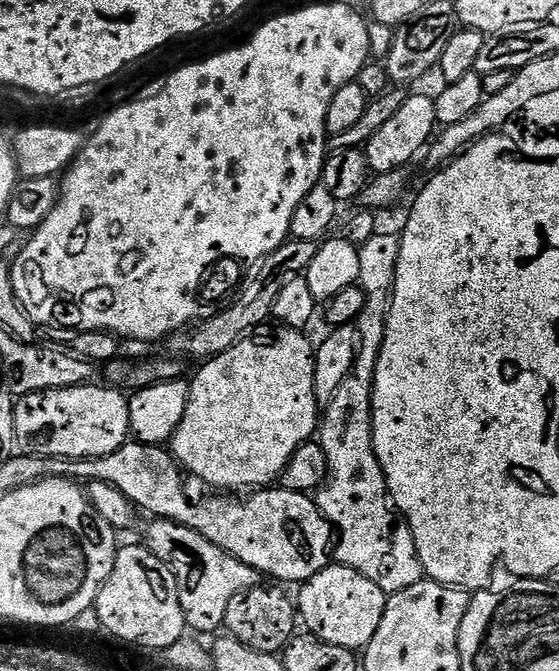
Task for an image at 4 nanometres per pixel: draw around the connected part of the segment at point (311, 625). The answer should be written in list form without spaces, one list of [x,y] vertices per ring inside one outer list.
[[[335,562],[299,585],[298,592],[298,616],[303,627],[305,624],[308,627],[305,629],[322,642],[353,650],[367,648],[374,634],[378,634],[389,597],[389,593],[374,586],[374,582],[358,574],[358,570],[350,570],[346,565]]]

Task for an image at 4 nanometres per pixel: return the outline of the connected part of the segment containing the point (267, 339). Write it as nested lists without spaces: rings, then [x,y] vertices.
[[[272,326],[264,331],[259,334],[249,334],[243,340],[238,341],[233,348],[227,348],[226,351],[220,352],[217,356],[205,359],[197,367],[201,368],[197,370],[196,377],[191,377],[186,414],[182,418],[178,430],[172,435],[170,451],[185,472],[197,476],[198,479],[208,485],[209,489],[232,490],[228,488],[248,488],[247,490],[260,490],[265,486],[275,485],[279,481],[280,475],[286,470],[290,458],[294,458],[296,451],[307,440],[313,439],[317,435],[322,423],[322,406],[316,400],[316,391],[314,390],[314,362],[316,361],[314,344],[311,344],[304,337],[305,333],[303,331],[294,328]]]

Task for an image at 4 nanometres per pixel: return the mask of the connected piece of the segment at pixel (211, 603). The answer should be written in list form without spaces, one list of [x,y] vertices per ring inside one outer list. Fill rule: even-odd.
[[[159,518],[153,519],[151,523],[146,546],[155,556],[162,558],[166,566],[172,568],[188,628],[196,632],[219,633],[224,628],[226,606],[230,606],[230,598],[261,583],[261,573],[255,572],[253,568],[246,566],[246,562],[234,558],[226,550],[214,546],[214,542],[202,538],[202,534],[184,528],[181,524]]]

